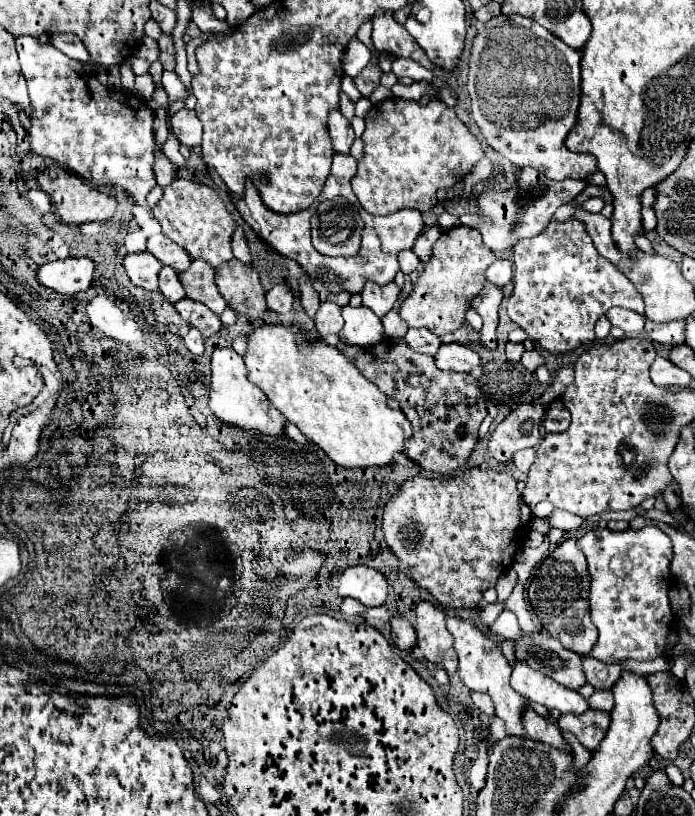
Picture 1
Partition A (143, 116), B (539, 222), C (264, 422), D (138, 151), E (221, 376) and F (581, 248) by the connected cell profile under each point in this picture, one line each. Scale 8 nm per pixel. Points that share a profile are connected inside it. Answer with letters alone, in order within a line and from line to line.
A D
B
C E
F

